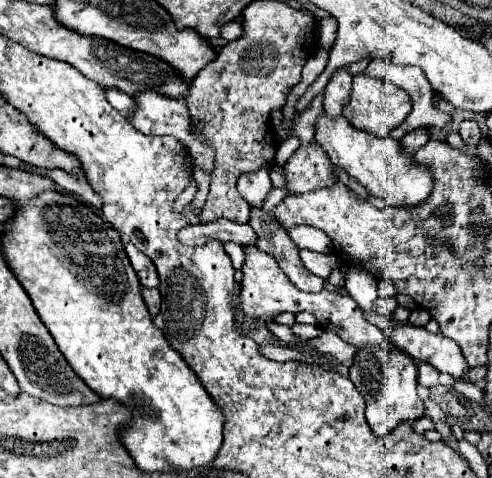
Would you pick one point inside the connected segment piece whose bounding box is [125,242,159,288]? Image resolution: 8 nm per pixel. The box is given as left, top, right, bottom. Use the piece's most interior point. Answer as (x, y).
(143, 266)

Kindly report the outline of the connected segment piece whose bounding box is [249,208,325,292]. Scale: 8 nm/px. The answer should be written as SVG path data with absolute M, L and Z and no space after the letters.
M251 208L251 224L255 224L255 232L259 232L259 244L257 248L267 252L269 256L275 256L279 268L289 276L289 280L299 286L305 292L321 292L325 280L311 274L299 260L299 248L287 240L287 232L283 228L267 228L263 224L263 210Z

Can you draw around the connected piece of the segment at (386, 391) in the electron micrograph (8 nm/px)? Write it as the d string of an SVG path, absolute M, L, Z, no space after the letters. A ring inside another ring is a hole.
M387 340L387 346L389 348L373 348L371 352L359 350L355 354L355 360L353 360L353 366L351 366L351 372L349 372L349 378L355 386L355 390L365 398L365 418L367 418L371 432L377 438L385 438L399 424L415 422L425 414L423 402L421 402L421 398L417 396L417 390L415 390L415 386L417 386L417 364L415 364L415 360L411 360L409 356L403 356L403 352L399 352L395 346L391 346L391 340Z

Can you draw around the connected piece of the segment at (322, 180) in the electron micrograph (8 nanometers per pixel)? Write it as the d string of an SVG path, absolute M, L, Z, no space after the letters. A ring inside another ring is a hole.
M311 144L311 148L299 148L283 170L289 194L303 194L315 188L323 188L335 180L333 164L327 160L327 154L323 148L319 148L319 144Z

